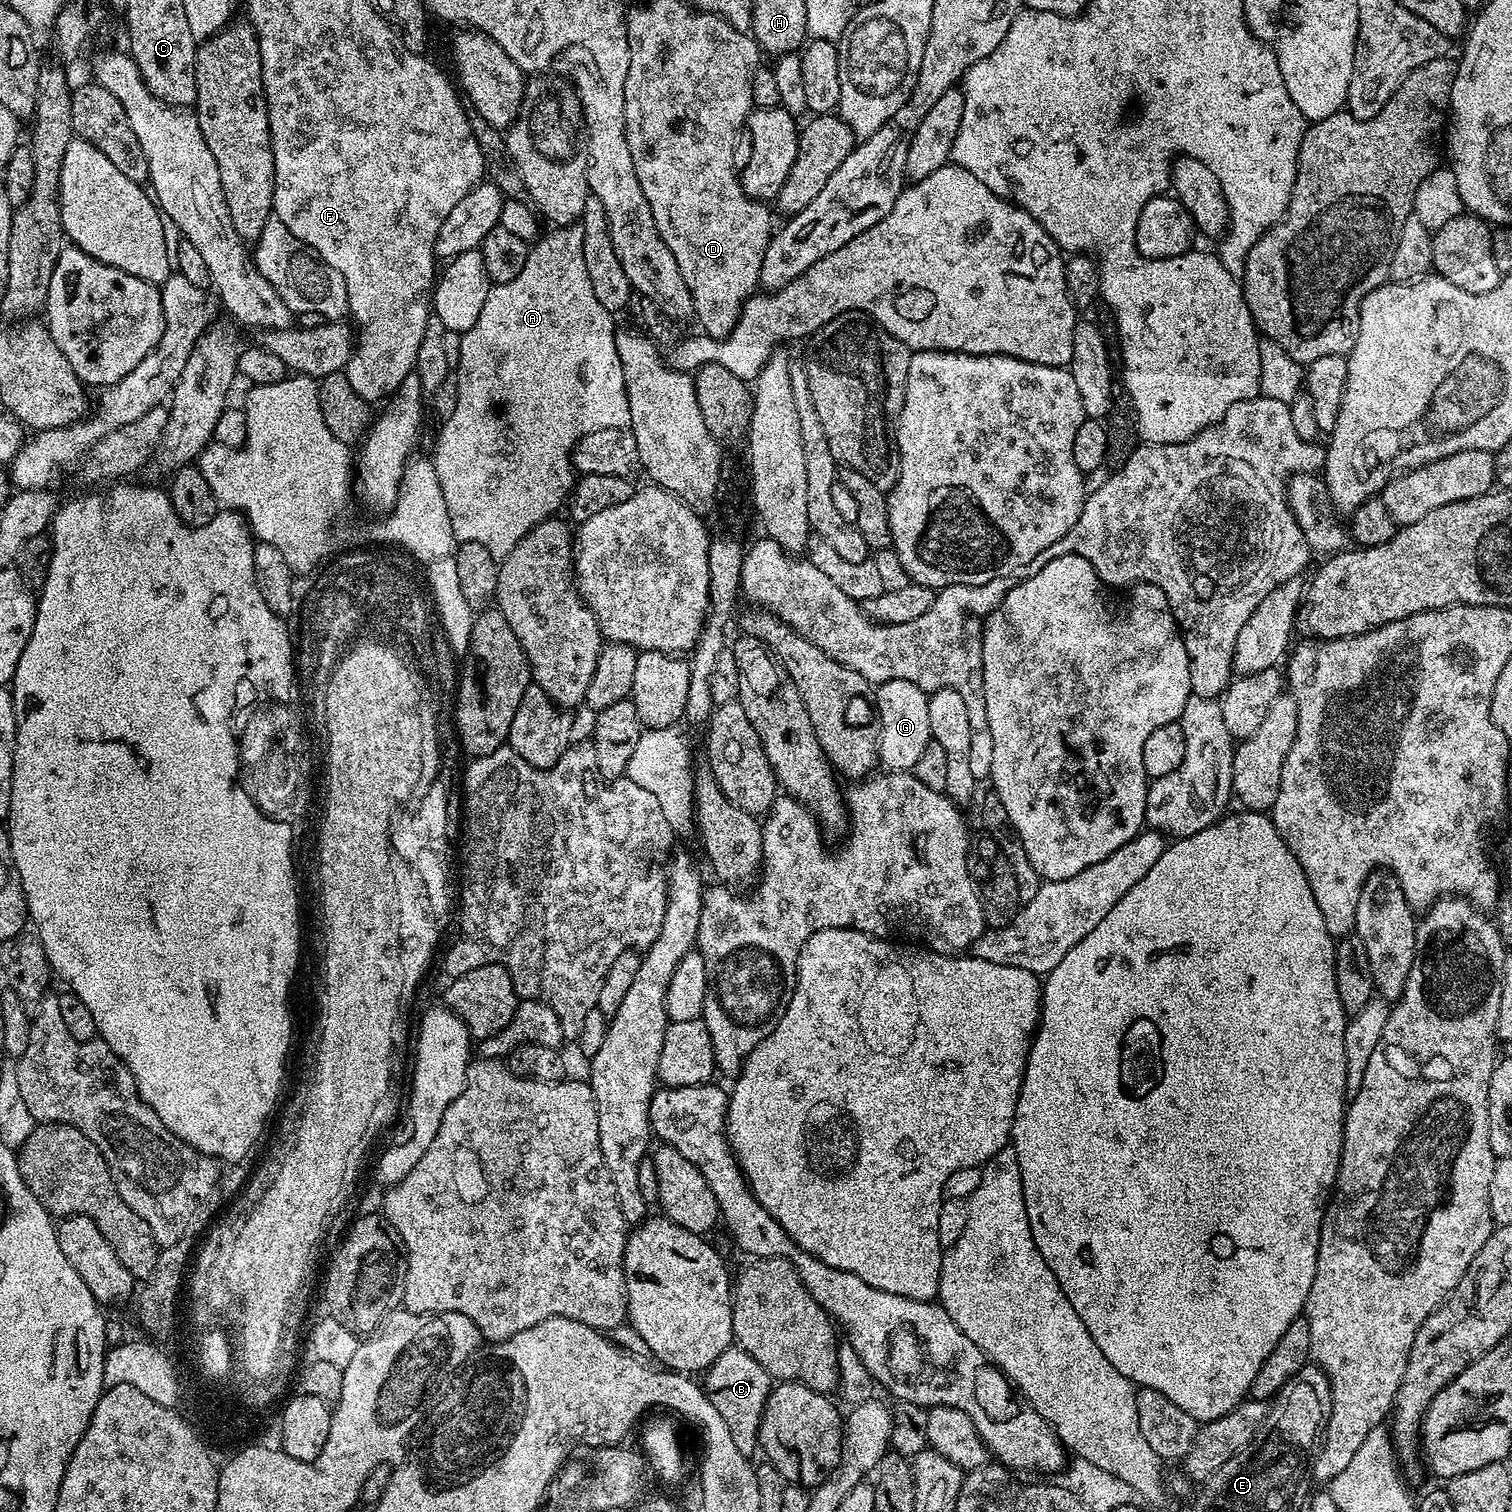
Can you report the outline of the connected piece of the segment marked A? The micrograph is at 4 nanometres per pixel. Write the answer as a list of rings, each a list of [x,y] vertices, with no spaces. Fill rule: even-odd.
[[[579,223],[553,227],[546,231],[531,245],[526,266],[518,273],[518,278],[510,278],[505,284],[492,284],[482,305],[482,314],[478,322],[463,332],[460,338],[458,362],[454,365],[454,384],[456,380],[456,405],[452,408],[452,417],[440,428],[440,437],[436,440],[434,463],[438,470],[438,483],[442,485],[442,494],[446,498],[446,510],[450,510],[450,526],[460,542],[478,542],[490,550],[497,562],[503,560],[510,550],[527,532],[543,520],[555,517],[567,501],[574,483],[572,467],[572,448],[594,430],[607,428],[628,428],[630,422],[630,402],[626,398],[626,382],[622,374],[621,362],[616,350],[616,333],[613,313],[598,302],[594,295],[594,286],[590,286],[590,274],[586,274],[586,258],[582,254],[584,232]]]

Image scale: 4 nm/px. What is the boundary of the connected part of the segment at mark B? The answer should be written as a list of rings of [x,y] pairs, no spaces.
[[[733,1346],[717,1358],[703,1373],[702,1387],[710,1398],[714,1410],[722,1414],[722,1422],[730,1429],[730,1438],[743,1456],[755,1457],[762,1414],[766,1410],[768,1395],[774,1387],[774,1379],[739,1346]]]

